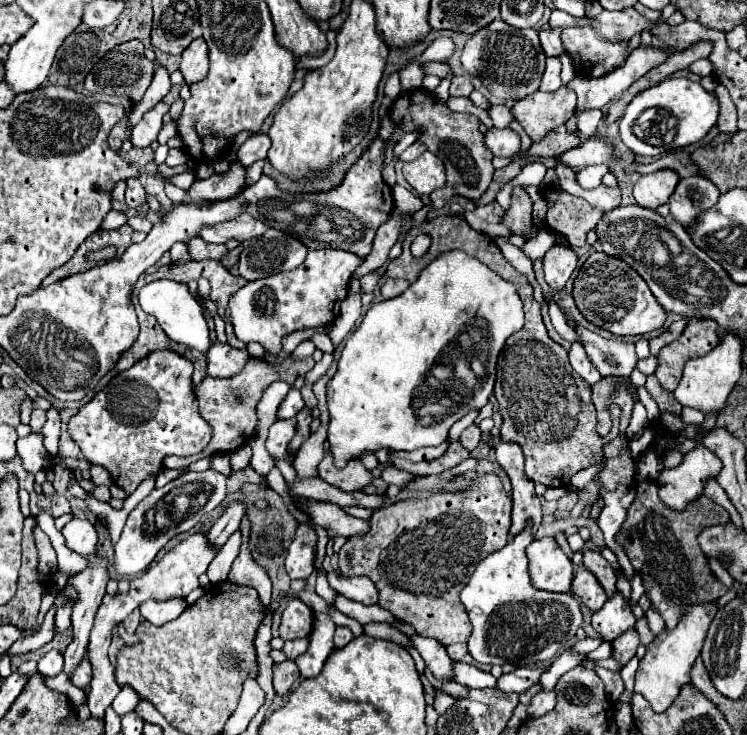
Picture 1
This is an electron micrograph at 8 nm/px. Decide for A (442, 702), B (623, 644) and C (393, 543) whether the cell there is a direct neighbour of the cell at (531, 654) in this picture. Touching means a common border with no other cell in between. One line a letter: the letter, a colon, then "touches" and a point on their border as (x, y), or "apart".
A: apart
B: apart
C: touches (465, 586)

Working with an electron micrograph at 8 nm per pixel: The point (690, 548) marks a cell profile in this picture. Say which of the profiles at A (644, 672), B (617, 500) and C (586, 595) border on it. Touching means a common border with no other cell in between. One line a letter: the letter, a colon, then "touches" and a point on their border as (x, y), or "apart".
A: touches (685, 611)
B: touches (620, 529)
C: apart

